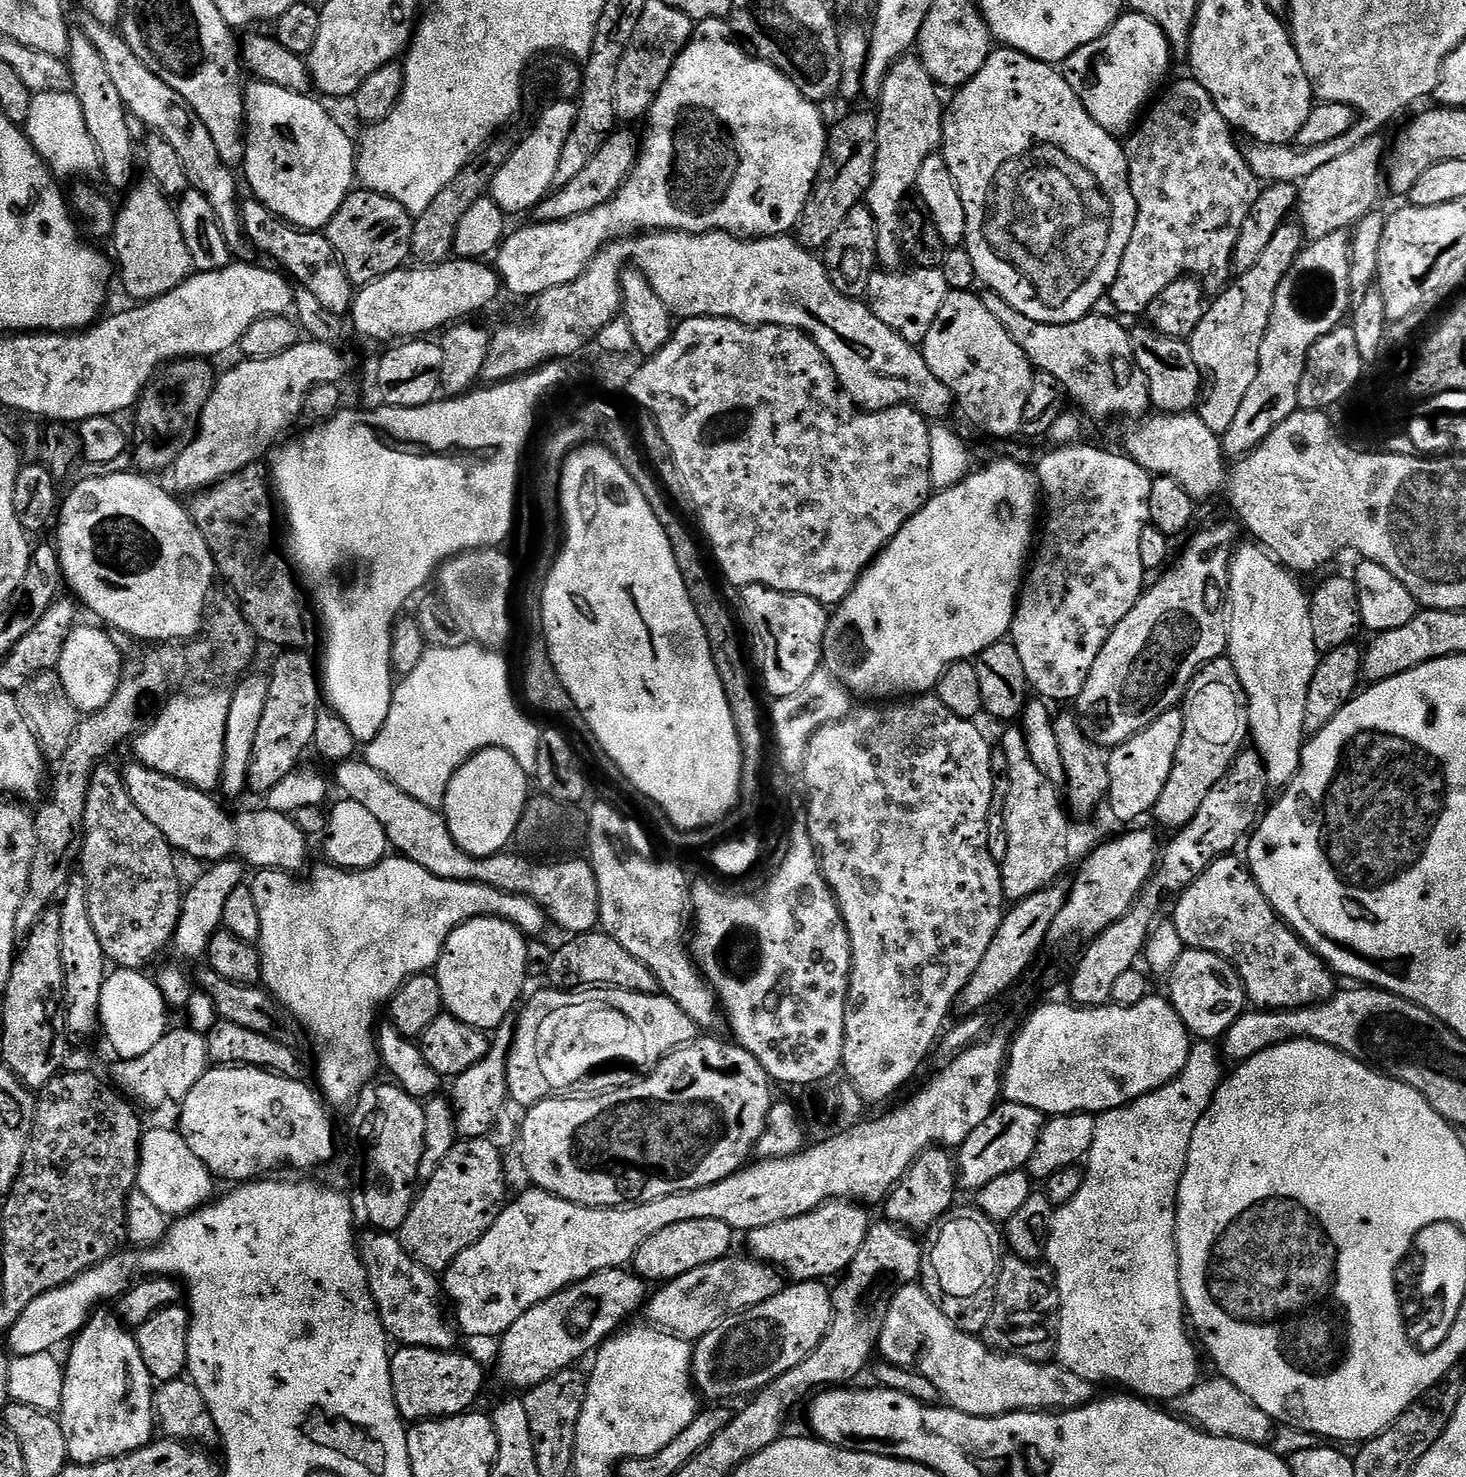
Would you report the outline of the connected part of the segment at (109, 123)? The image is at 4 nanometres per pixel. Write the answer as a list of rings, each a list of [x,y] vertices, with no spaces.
[[[70,31],[70,46],[66,59],[70,66],[70,74],[74,78],[71,93],[78,98],[78,102],[82,102],[82,114],[86,114],[86,128],[90,130],[90,136],[94,138],[100,151],[102,176],[108,179],[110,187],[127,189],[137,175],[135,172],[136,164],[138,168],[138,143],[129,133],[126,123],[129,111],[122,102],[122,94],[118,94],[118,89],[114,86],[114,81],[110,78],[110,70],[106,68],[106,61],[102,58],[102,54],[98,54],[98,46],[94,46],[94,42],[90,42],[90,38],[86,38],[84,31]]]

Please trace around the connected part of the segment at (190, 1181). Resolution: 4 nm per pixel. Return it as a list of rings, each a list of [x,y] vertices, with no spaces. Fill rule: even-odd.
[[[148,1129],[141,1135],[137,1191],[170,1218],[179,1218],[202,1208],[214,1197],[215,1177],[177,1129]]]

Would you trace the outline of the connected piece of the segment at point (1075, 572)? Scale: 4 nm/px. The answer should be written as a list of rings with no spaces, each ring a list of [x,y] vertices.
[[[1077,442],[1057,447],[1055,450],[1052,450],[1056,452],[1046,453],[1041,458],[1040,465],[1034,468],[1038,488],[1042,493],[1042,508],[1043,511],[1044,508],[1048,511],[1048,517],[1045,520],[1043,517],[1042,532],[1044,528],[1044,537],[1041,540],[1039,537],[1038,547],[1034,552],[1034,559],[1031,561],[1030,567],[1027,569],[1022,581],[1010,633],[1010,642],[1018,650],[1018,658],[1022,658],[1022,667],[1026,669],[1029,689],[1035,695],[1036,692],[1040,695],[1037,697],[1043,698],[1048,702],[1053,702],[1052,700],[1074,702],[1079,698],[1086,686],[1086,678],[1094,666],[1094,658],[1098,658],[1102,646],[1106,646],[1108,636],[1118,626],[1118,622],[1122,622],[1122,618],[1126,618],[1126,614],[1130,614],[1130,610],[1134,610],[1134,606],[1140,601],[1141,595],[1146,588],[1146,583],[1144,584],[1146,573],[1142,566],[1139,541],[1142,539],[1142,530],[1146,530],[1150,526],[1150,486],[1154,477],[1151,472],[1147,472],[1145,468],[1138,466],[1138,462],[1134,462],[1132,457],[1127,454],[1121,454],[1119,451],[1117,451],[1118,453],[1107,452],[1104,448],[1095,448],[1092,444],[1084,443]]]

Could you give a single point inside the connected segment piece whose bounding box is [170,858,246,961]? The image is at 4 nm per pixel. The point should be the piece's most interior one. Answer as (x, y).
(201, 906)

